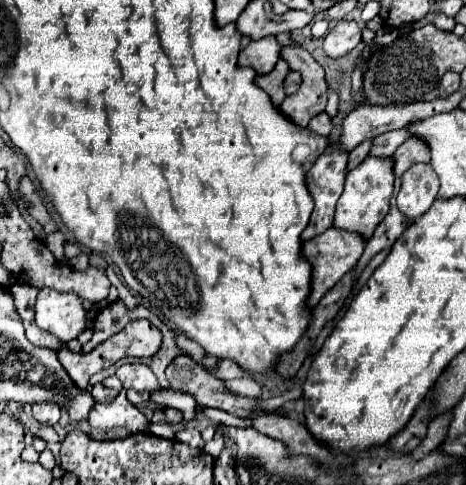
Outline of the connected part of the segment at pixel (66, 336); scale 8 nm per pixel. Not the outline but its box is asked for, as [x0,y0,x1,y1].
[35,289,87,343]

